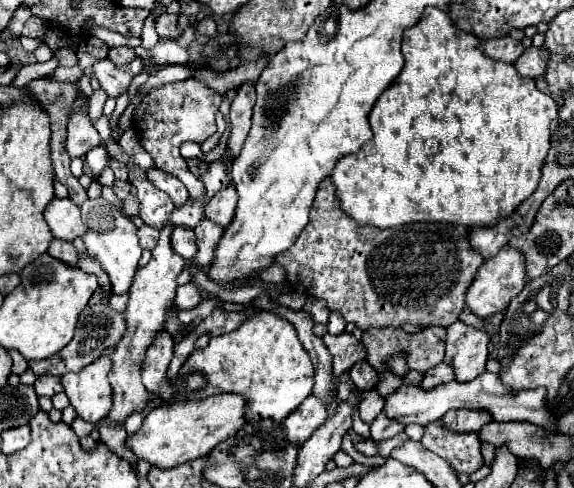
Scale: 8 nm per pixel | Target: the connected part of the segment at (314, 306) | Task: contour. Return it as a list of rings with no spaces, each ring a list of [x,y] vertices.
[[[312,301],[308,307],[308,311],[312,313],[312,319],[316,324],[328,323],[330,311],[322,301]]]

